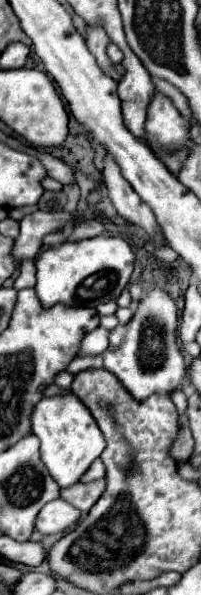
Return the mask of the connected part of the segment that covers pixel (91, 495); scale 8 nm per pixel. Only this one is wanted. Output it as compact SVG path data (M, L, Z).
M104 479L94 481L94 483L76 483L68 489L62 489L60 497L68 501L70 505L74 505L76 509L80 509L82 515L86 515L92 509L92 505L100 499L100 495L104 493L104 487L106 487Z

